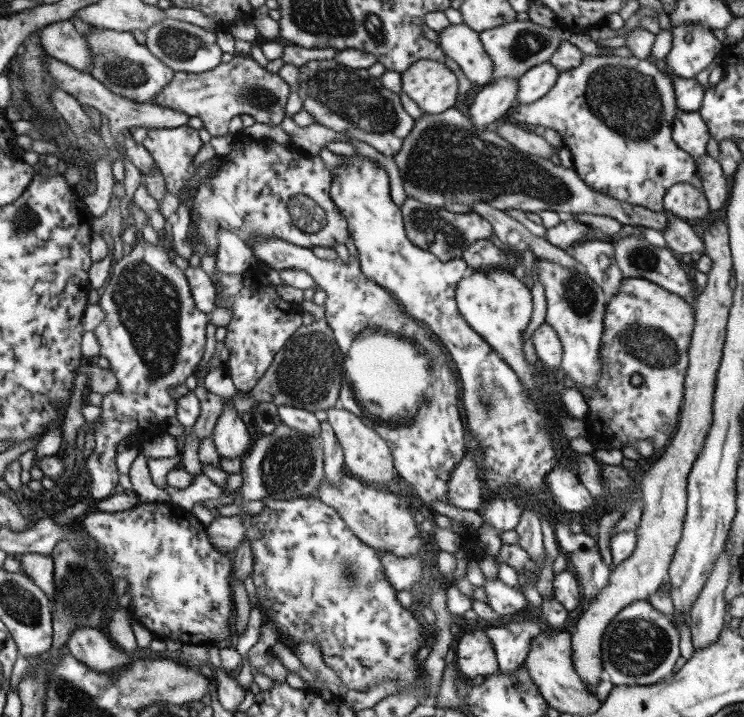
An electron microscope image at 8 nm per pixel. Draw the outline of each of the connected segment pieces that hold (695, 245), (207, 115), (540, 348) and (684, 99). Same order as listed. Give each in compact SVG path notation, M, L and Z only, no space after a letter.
M664 210L668 219L667 227L663 232L666 246L678 256L691 252L700 252L705 255L703 240L692 229L692 226L673 212Z
M235 54L228 63L221 62L206 72L175 72L172 80L153 100L153 104L180 111L188 117L201 118L203 126L213 138L230 134L230 120L243 114L254 117L256 122L278 126L285 117L288 94L289 86L278 73L268 72L250 56Z
M544 322L532 334L531 340L539 361L550 369L560 370L564 347L562 347L556 331L548 323Z
M651 52L647 58L658 67L658 70L661 70L671 78L675 90L675 99L678 110L688 113L699 111L703 104L705 91L704 87L698 83L696 77L680 78L680 76L676 76L669 69L665 58L657 59L656 57L653 57Z

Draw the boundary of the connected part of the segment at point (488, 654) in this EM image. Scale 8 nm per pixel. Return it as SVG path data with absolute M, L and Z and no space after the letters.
M483 630L466 633L455 646L459 674L467 684L476 676L497 674L499 666L494 647Z

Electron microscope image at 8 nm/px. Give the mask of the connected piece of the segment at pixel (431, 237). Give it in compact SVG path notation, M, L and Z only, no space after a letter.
M410 197L400 207L405 233L410 242L414 246L419 246L422 250L427 250L436 255L442 262L462 258L464 250L473 242L483 238L489 240L493 234L493 226L485 218L474 212L454 213L445 208L436 208L424 204Z

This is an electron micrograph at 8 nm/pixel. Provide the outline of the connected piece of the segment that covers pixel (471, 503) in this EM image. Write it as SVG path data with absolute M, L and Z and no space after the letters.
M464 457L451 472L447 482L449 504L464 510L480 509L484 501L482 481L478 460Z

